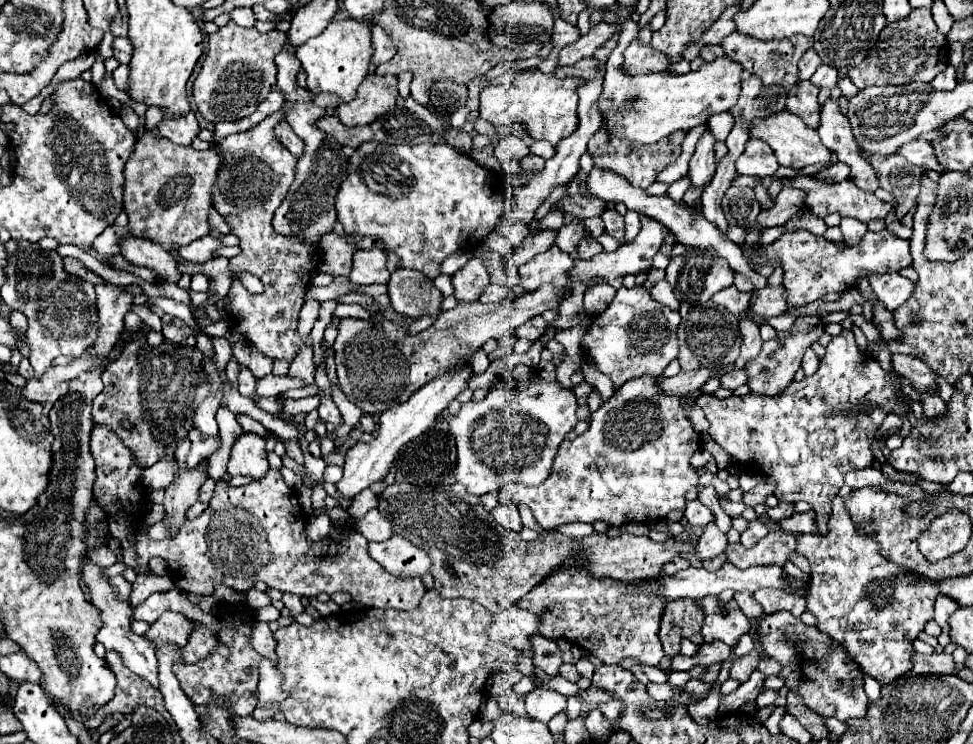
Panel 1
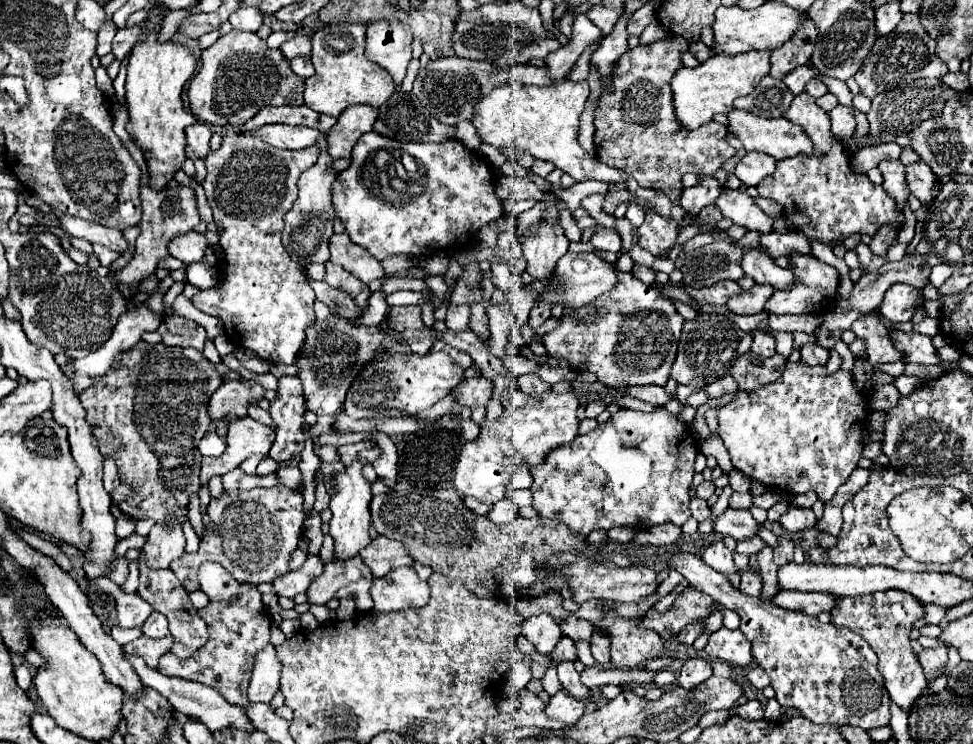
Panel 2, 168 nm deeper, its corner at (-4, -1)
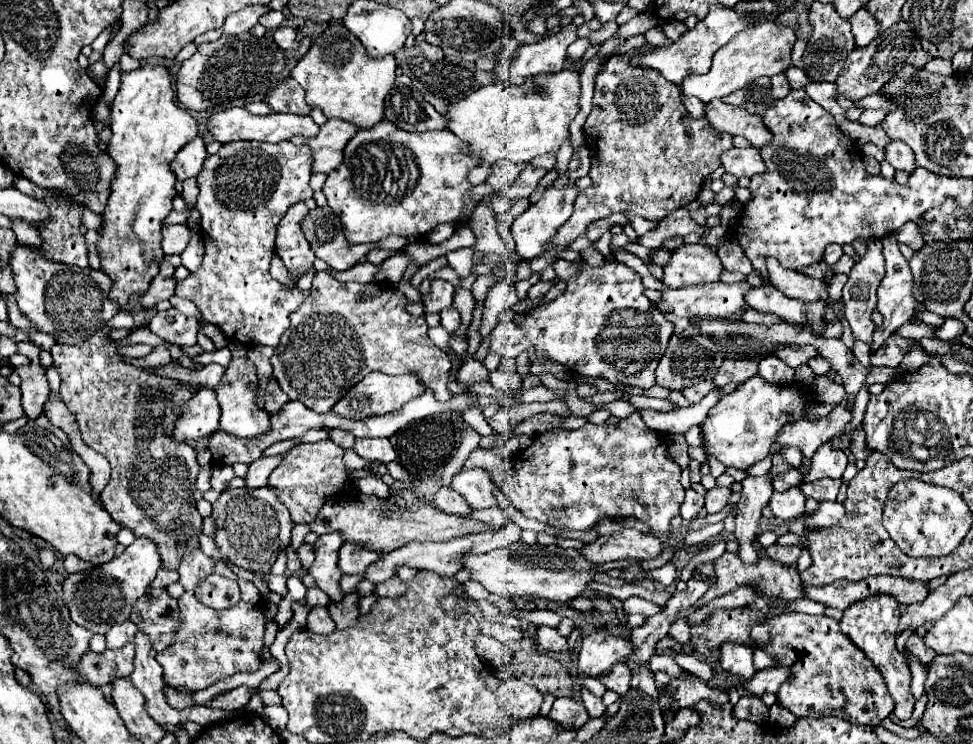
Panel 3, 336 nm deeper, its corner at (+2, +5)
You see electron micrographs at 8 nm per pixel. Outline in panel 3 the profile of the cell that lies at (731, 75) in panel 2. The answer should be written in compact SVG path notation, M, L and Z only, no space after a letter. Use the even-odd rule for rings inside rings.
M764 21L754 25L752 29L746 29L744 33L736 35L726 47L716 51L712 69L706 75L690 75L682 81L680 93L684 97L698 97L704 103L710 103L712 99L720 99L724 95L730 95L750 81L762 77L762 75L776 75L790 67L790 51L796 43L796 37L792 29L780 27L776 21Z

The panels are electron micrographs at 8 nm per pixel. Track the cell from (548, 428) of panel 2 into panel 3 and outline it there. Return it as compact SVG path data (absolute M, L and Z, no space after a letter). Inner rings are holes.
M464 465L458 475L452 479L452 489L458 491L472 509L484 509L494 507L496 495L494 495L494 483L486 469L476 465Z

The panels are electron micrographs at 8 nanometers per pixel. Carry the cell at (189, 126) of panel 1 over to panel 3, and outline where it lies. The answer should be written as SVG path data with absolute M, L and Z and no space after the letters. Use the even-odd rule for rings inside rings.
M202 135L194 137L188 145L184 145L180 149L180 153L176 155L176 159L172 161L172 171L176 173L178 179L188 179L188 177L196 177L202 169L202 161L206 159L206 145Z

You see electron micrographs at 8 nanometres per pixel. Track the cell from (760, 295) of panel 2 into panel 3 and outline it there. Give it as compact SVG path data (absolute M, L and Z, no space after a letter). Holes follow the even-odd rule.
M748 281L740 283L708 283L700 287L664 289L660 311L672 311L680 317L692 315L720 315L728 319L738 319L744 311L744 293L752 289Z

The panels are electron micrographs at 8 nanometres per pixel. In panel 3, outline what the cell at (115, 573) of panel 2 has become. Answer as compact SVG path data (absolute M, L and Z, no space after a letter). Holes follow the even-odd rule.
M68 555L68 557L64 559L64 567L66 567L66 571L68 571L68 573L74 573L74 571L88 571L88 569L93 569L95 566L80 559L80 557Z

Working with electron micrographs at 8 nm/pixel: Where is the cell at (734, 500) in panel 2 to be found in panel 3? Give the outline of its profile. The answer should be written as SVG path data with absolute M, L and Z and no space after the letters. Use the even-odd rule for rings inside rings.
M714 487L712 491L706 493L706 511L708 513L718 513L728 505L728 499L732 497L730 487Z

